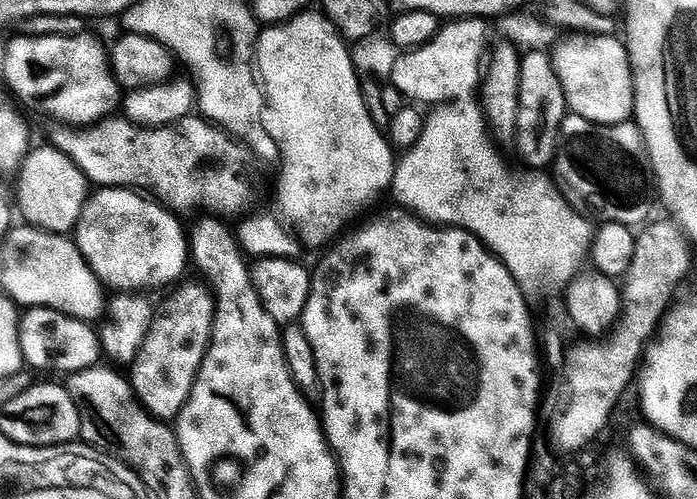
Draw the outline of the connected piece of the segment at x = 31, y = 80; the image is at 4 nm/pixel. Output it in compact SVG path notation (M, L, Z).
M17 35L4 56L4 76L11 95L24 104L40 104L50 119L76 130L109 119L121 103L122 89L112 74L106 48L88 35Z

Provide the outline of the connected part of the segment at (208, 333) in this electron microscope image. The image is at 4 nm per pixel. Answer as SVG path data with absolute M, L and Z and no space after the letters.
M183 284L165 302L164 309L153 315L145 338L130 364L130 383L135 399L151 416L165 422L175 421L188 401L200 363L212 340L212 323L216 320L213 289L204 284Z

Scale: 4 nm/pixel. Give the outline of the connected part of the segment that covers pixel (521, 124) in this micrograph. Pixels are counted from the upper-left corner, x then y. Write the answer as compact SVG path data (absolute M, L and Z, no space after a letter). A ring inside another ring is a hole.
M529 51L520 61L520 108L514 147L532 170L544 170L556 159L556 141L566 115L566 101L547 51Z

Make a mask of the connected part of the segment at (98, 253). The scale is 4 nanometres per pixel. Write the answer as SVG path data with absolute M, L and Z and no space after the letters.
M106 188L97 193L85 204L84 215L74 229L74 239L101 284L109 289L117 288L115 291L120 294L144 294L147 288L175 285L181 279L179 276L183 274L184 267L190 264L190 240L186 228L184 232L183 226L176 221L179 219L155 199L135 190Z

